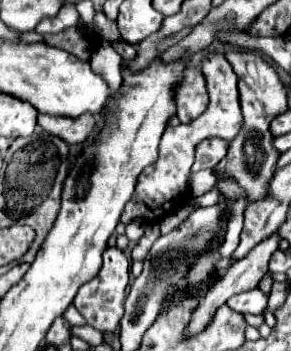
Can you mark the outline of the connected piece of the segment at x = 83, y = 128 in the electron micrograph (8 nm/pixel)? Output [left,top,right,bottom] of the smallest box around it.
[39,113,95,145]

